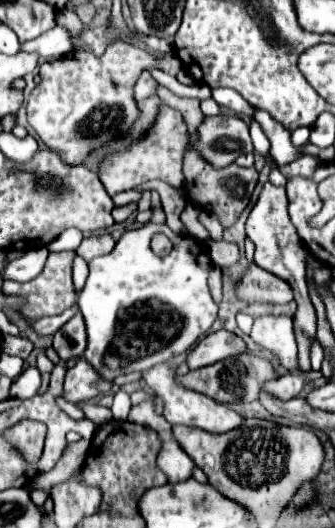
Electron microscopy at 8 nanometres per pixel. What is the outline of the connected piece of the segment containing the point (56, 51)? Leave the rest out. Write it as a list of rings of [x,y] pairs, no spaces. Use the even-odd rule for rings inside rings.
[[[55,26],[53,30],[41,34],[39,38],[21,44],[21,52],[35,52],[47,60],[61,58],[69,50],[71,50],[71,40],[69,40],[69,34],[63,26]]]

